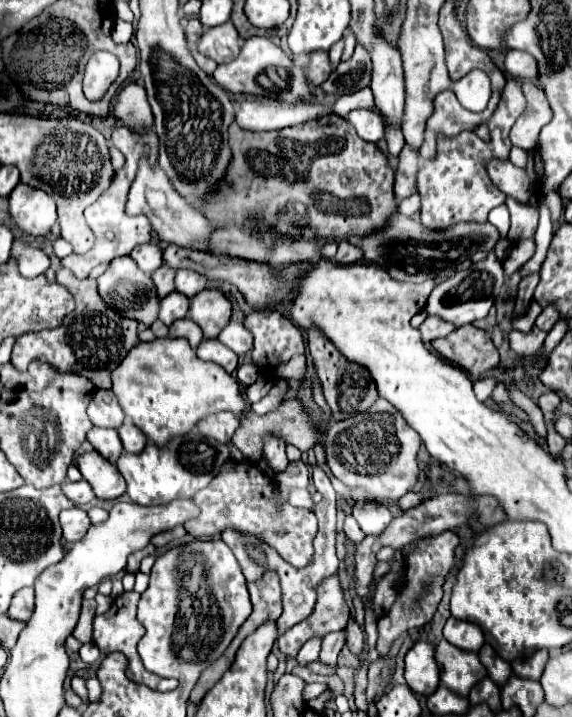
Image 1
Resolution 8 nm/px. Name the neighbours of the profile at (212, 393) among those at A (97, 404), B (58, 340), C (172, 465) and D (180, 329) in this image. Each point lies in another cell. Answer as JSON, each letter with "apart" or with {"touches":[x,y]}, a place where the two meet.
{"A":{"touches":[118,402]},"B":{"touches":[120,362]},"C":{"touches":[170,438]},"D":{"touches":[183,338]}}

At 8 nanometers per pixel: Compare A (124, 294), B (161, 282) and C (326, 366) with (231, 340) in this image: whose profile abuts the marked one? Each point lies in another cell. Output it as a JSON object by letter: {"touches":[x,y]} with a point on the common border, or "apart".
{"A":"apart","B":"apart","C":"apart"}

